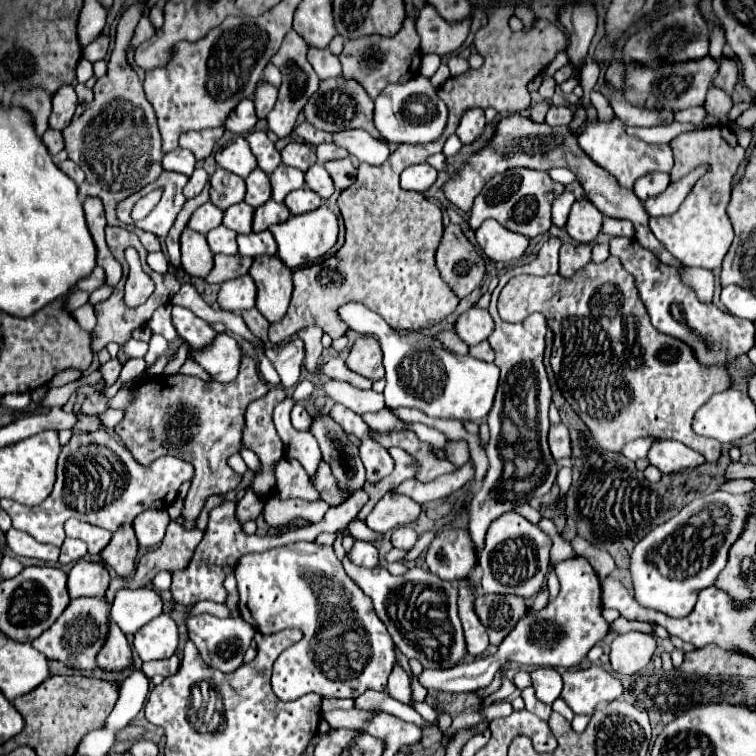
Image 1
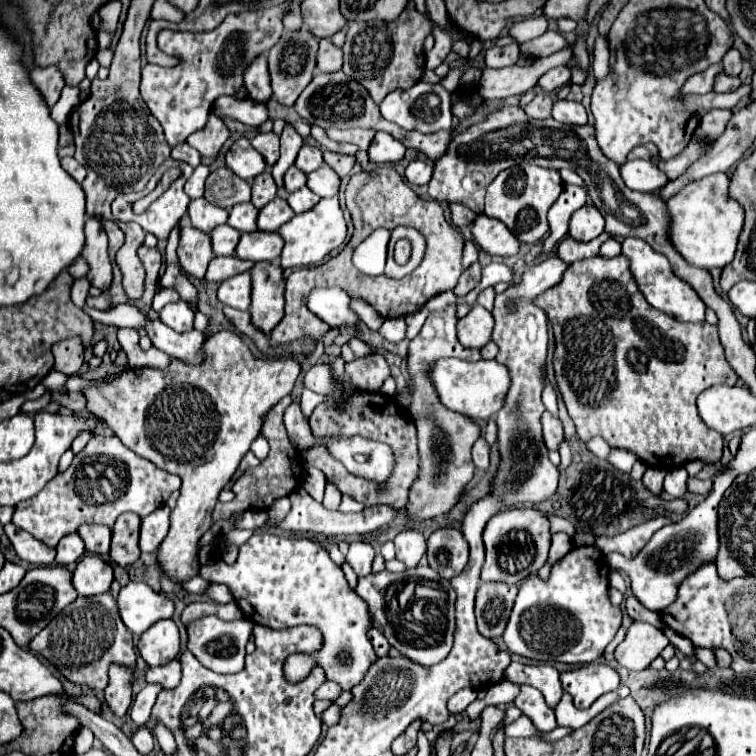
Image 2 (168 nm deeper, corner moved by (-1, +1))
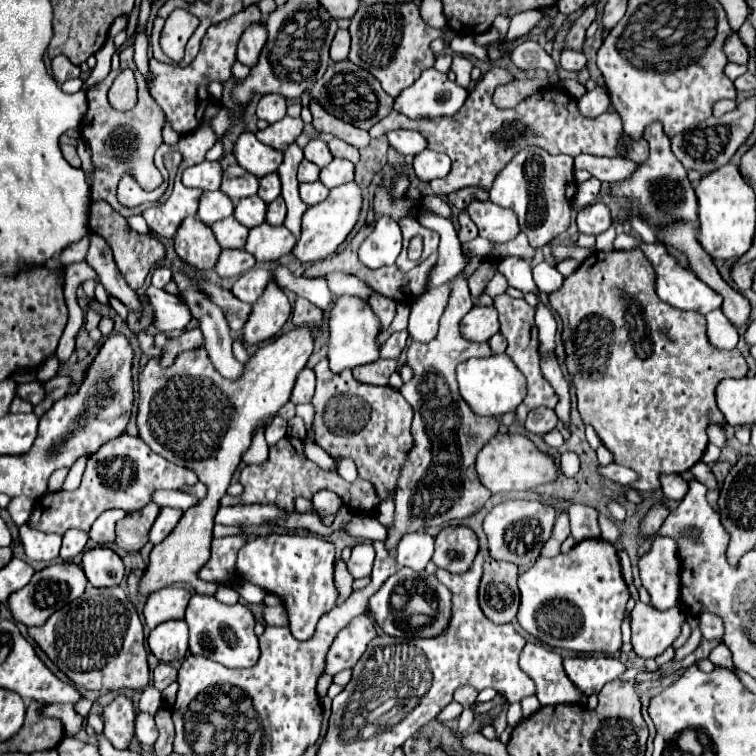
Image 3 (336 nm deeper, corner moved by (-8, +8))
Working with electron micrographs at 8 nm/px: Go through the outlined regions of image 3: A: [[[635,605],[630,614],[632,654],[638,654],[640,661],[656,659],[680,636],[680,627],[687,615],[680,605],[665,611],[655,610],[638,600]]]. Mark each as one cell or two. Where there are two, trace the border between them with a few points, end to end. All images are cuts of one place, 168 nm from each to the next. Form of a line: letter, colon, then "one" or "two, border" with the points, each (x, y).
A: one

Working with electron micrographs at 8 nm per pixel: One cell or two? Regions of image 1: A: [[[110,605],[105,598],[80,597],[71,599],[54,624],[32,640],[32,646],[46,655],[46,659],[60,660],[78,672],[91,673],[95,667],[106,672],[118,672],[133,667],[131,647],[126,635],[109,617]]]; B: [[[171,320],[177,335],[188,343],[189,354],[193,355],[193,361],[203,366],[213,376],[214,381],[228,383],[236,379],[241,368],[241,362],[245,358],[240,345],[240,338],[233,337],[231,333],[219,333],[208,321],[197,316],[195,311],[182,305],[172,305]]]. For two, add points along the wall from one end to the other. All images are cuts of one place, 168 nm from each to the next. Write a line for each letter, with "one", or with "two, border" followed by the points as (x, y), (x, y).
A: two, border (108, 616), (104, 641), (95, 655), (95, 662), (98, 665)
B: two, border (219, 333), (214, 338), (214, 341), (205, 349), (190, 350)

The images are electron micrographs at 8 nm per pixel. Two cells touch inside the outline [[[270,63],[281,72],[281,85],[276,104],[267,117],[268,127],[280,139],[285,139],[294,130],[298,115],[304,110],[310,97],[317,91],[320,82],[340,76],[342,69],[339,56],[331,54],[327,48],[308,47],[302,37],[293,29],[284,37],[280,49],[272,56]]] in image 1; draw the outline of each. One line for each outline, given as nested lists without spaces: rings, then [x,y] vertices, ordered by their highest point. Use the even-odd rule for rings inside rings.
[[[291,29],[291,32],[288,32],[287,36],[284,37],[278,52],[270,60],[270,63],[281,72],[281,85],[279,86],[276,104],[273,110],[269,112],[267,120],[269,130],[277,134],[280,139],[285,139],[292,133],[298,115],[304,110],[308,100],[317,91],[321,82],[310,62],[308,62],[308,50],[309,47],[304,43],[302,37]]]
[[[309,47],[307,59],[316,75],[319,76],[320,81],[341,75],[342,69],[339,56],[331,54],[327,48],[317,49]]]

